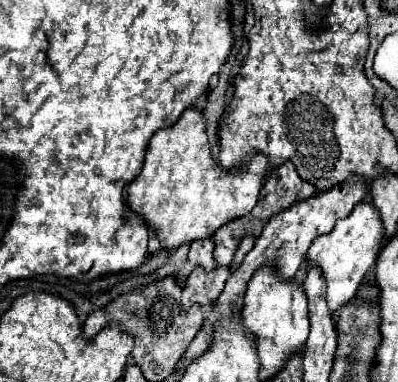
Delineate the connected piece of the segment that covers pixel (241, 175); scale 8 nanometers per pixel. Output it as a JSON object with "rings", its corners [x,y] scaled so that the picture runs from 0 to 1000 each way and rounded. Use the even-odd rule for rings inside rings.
{"rings":[[[470,283],[435,330],[384,351],[359,445],[319,487],[319,534],[394,607],[410,654],[430,660],[460,639],[530,623],[580,576],[621,565],[646,534],[666,445],[671,419],[656,403],[631,408],[616,435],[585,450],[550,440],[530,414],[505,293]]]}

